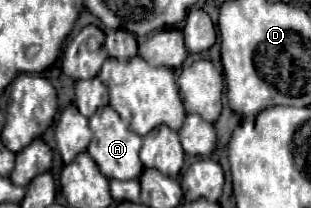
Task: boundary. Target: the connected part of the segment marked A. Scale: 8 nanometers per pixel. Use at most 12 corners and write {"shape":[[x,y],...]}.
{"shape":[[110,105],[90,117],[88,155],[108,179],[138,179],[142,137]]}

